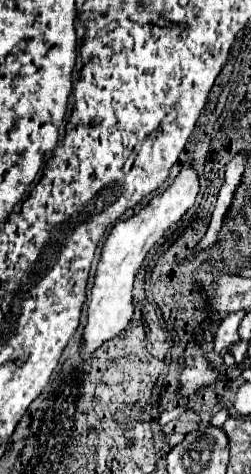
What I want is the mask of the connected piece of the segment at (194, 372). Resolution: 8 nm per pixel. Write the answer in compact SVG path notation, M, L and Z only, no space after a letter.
M188 345L186 349L186 367L180 373L180 393L188 397L190 393L198 391L204 385L210 385L216 379L216 373L208 367L208 361L204 359L198 345Z

